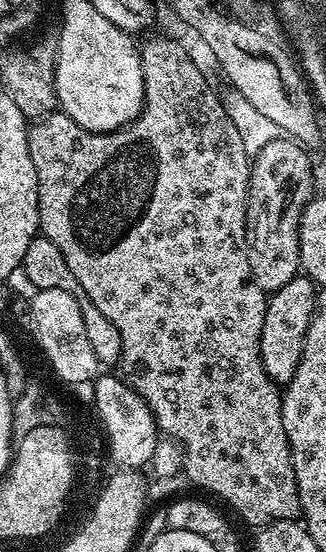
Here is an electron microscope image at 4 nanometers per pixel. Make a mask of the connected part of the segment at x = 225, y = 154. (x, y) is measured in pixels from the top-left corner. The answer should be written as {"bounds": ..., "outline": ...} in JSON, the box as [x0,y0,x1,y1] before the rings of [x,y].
{"bounds":[28,39,302,525],"outline":[[[150,39],[146,44],[141,44],[140,54],[142,56],[142,72],[144,73],[144,102],[142,103],[141,113],[133,119],[130,124],[125,127],[120,127],[116,131],[86,131],[80,125],[76,125],[76,121],[72,121],[72,117],[68,117],[61,110],[55,109],[50,114],[43,116],[37,120],[29,128],[28,131],[28,149],[32,157],[32,165],[36,165],[38,170],[38,226],[41,234],[48,237],[48,241],[52,241],[60,249],[60,253],[64,253],[64,261],[68,261],[68,269],[72,269],[72,274],[76,277],[76,281],[80,281],[80,285],[84,285],[84,293],[88,293],[88,297],[92,301],[92,305],[96,305],[96,309],[100,309],[100,313],[104,313],[104,317],[108,317],[108,321],[112,321],[116,325],[116,329],[120,329],[120,337],[122,338],[122,357],[120,360],[121,374],[124,376],[127,383],[133,387],[134,392],[143,399],[150,407],[150,411],[154,414],[154,419],[158,422],[159,432],[166,431],[173,442],[179,444],[184,452],[184,471],[186,467],[186,475],[198,487],[203,487],[206,491],[211,491],[214,495],[219,495],[240,518],[246,523],[258,523],[257,525],[265,525],[274,522],[276,519],[293,519],[299,518],[302,506],[300,505],[300,497],[296,489],[296,473],[294,472],[294,462],[292,461],[292,453],[288,445],[288,437],[284,433],[284,417],[282,416],[282,391],[279,384],[274,383],[268,377],[268,373],[262,364],[262,350],[260,349],[260,337],[264,329],[264,313],[266,312],[267,292],[262,291],[256,285],[256,281],[250,276],[250,258],[246,252],[246,202],[248,201],[248,189],[250,188],[250,165],[252,156],[245,152],[244,142],[241,140],[240,132],[236,129],[233,123],[233,117],[228,107],[218,100],[216,92],[210,88],[210,83],[206,80],[206,75],[190,60],[190,55],[177,43],[174,39]]]}

